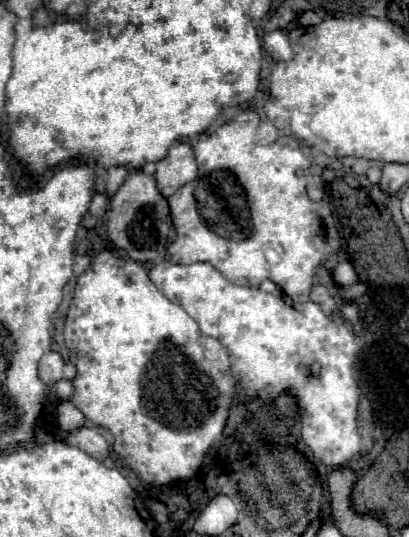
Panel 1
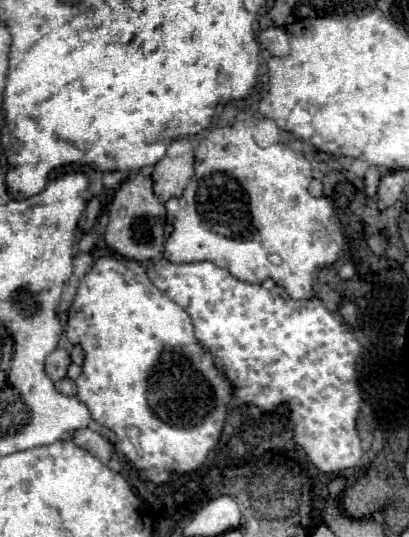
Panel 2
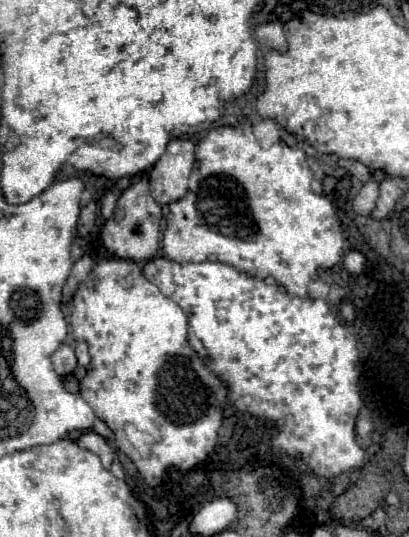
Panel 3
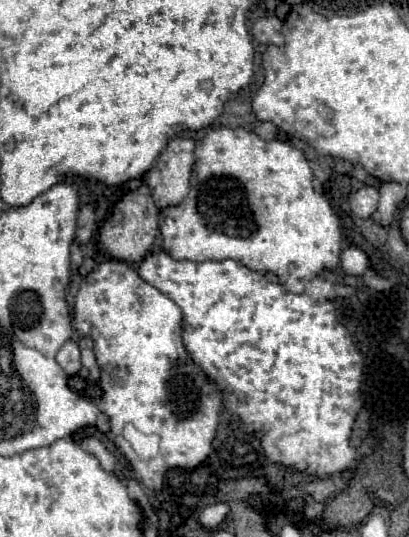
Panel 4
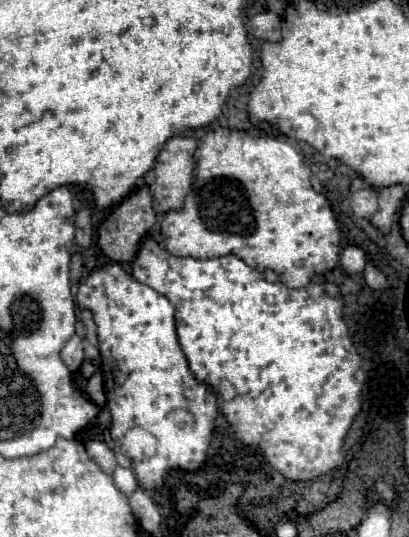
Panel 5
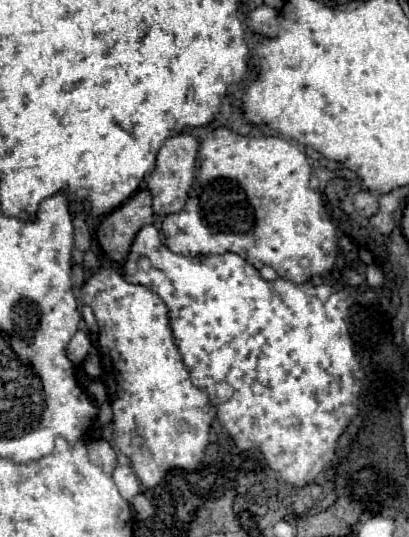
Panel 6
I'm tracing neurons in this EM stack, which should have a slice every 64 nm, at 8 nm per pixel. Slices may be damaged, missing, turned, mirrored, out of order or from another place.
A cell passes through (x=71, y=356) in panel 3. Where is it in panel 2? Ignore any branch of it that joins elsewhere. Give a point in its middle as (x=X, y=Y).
(x=57, y=365)

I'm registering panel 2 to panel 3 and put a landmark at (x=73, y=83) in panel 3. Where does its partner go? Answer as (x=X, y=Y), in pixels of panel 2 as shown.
(x=73, y=83)

